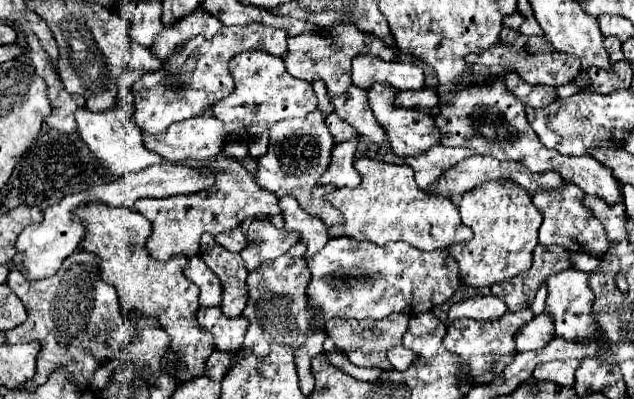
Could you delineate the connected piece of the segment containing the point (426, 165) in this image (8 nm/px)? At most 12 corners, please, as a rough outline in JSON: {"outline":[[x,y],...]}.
{"outline":[[442,144],[406,158],[420,190],[428,190],[448,168],[474,154]]}

